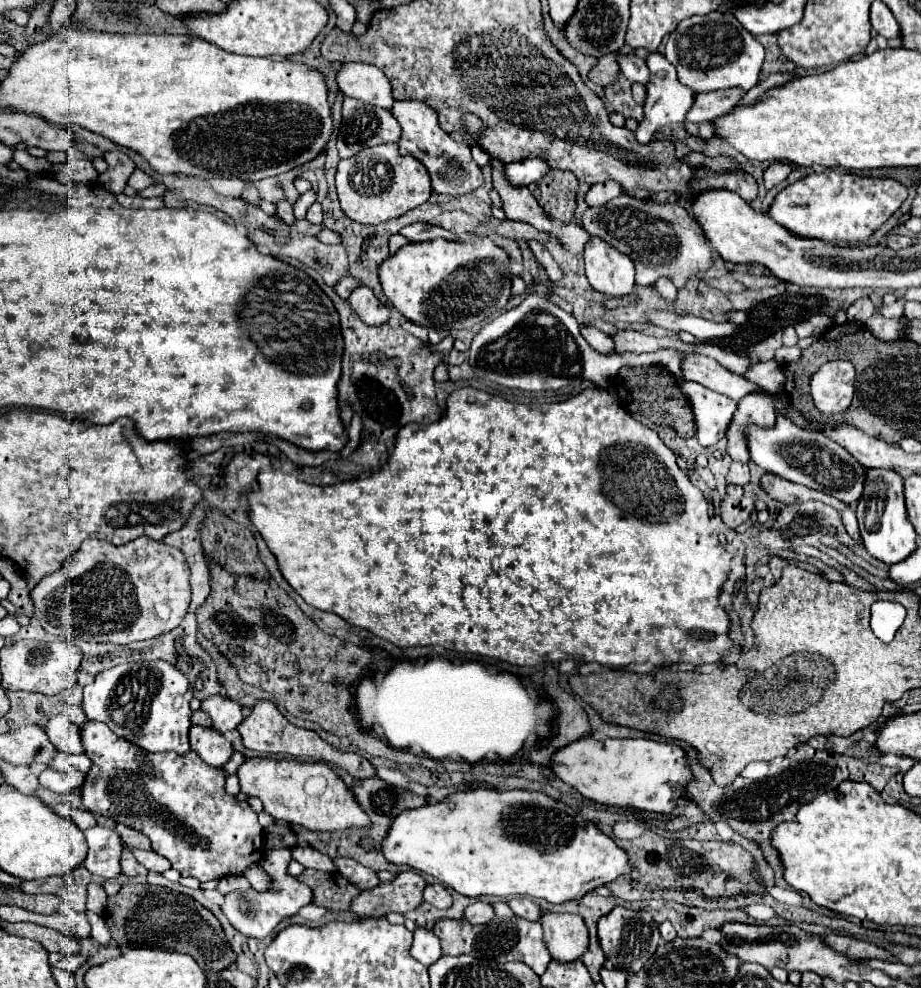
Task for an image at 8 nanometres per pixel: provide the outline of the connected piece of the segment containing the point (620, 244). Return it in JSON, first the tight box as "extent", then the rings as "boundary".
{"extent":[583,195,711,287],"boundary":[[[621,195],[601,207],[587,209],[583,215],[583,227],[589,235],[609,241],[633,259],[639,285],[653,285],[659,277],[669,277],[675,287],[683,287],[691,275],[711,267],[709,243],[701,233],[701,227],[685,207],[677,207],[675,203],[657,203],[651,199],[637,201],[635,197]]]}

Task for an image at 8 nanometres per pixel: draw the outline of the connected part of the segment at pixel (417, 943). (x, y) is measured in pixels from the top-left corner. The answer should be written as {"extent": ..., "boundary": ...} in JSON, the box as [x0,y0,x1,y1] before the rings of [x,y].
{"extent":[411,929,441,967],"boundary":[[[417,929],[415,931],[415,941],[411,945],[411,955],[413,955],[413,959],[417,959],[425,967],[429,967],[441,957],[441,943],[431,931]]]}

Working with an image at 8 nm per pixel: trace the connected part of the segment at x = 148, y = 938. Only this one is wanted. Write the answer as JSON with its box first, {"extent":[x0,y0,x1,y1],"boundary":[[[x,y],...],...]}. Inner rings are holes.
{"extent":[105,879,237,971],"boundary":[[[167,879],[165,887],[149,883],[127,883],[117,895],[107,897],[105,917],[113,941],[119,947],[147,947],[187,953],[203,971],[221,971],[235,963],[237,955],[229,947],[217,917],[187,893],[177,893],[169,887],[181,885]]]}

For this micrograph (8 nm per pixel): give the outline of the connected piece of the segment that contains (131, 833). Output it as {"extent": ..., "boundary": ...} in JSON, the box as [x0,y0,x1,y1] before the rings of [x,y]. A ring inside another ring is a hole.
{"extent":[117,823,151,851],"boundary":[[[117,823],[117,833],[121,835],[123,843],[131,849],[145,849],[145,851],[151,849],[151,841],[143,833],[139,833],[139,831],[123,825],[123,823]]]}

